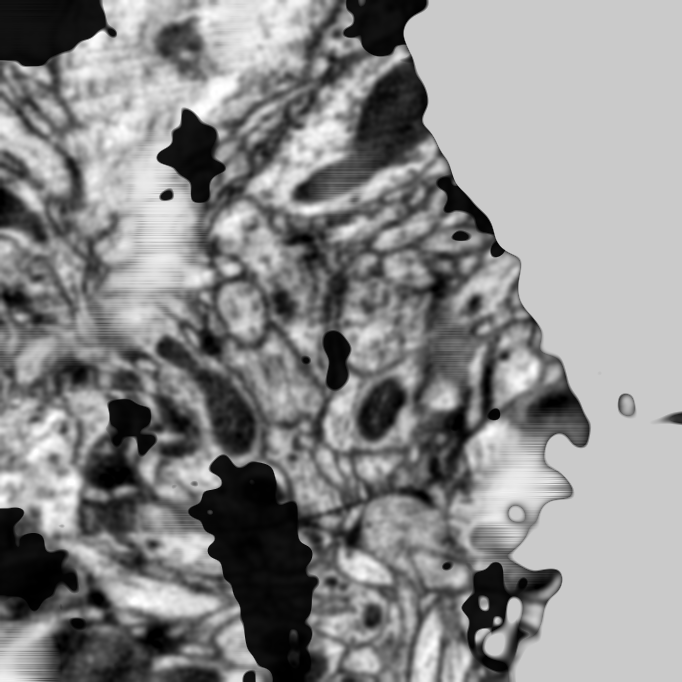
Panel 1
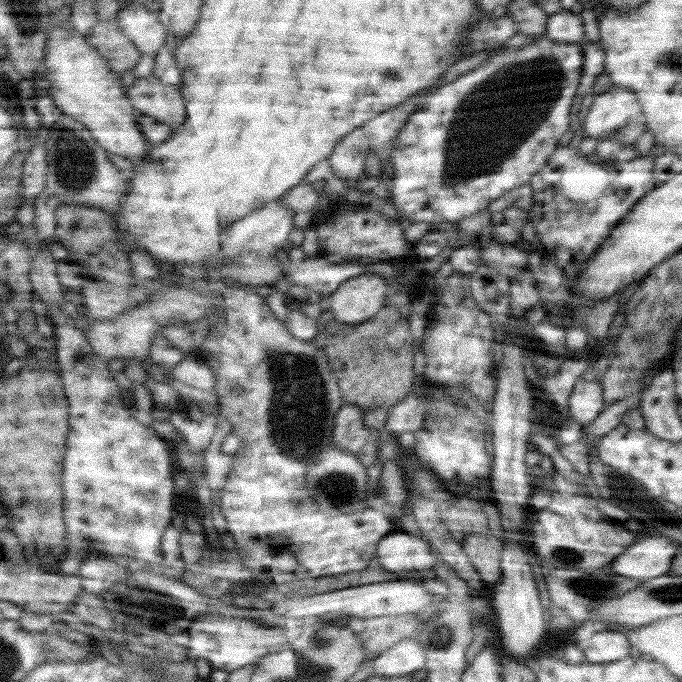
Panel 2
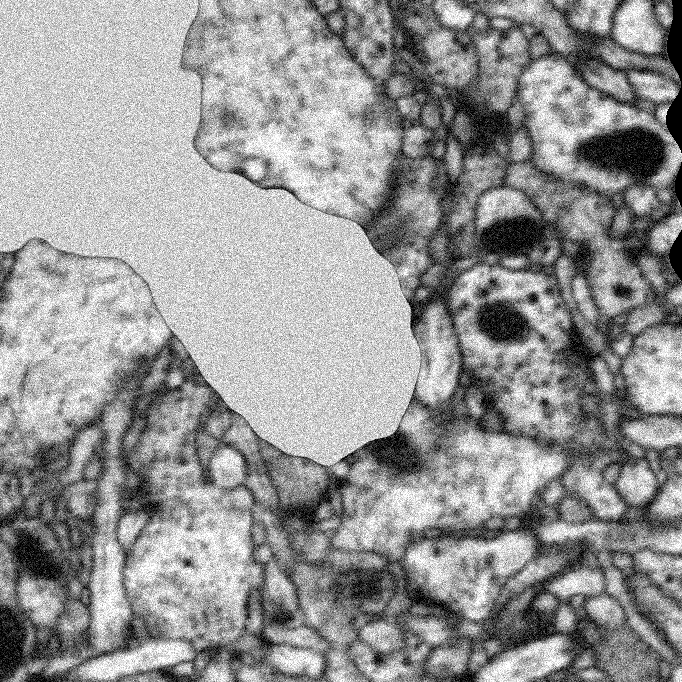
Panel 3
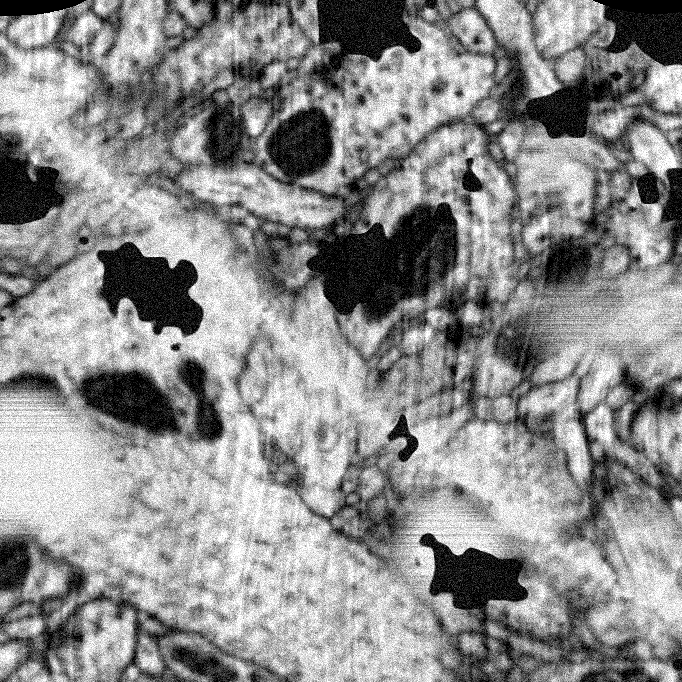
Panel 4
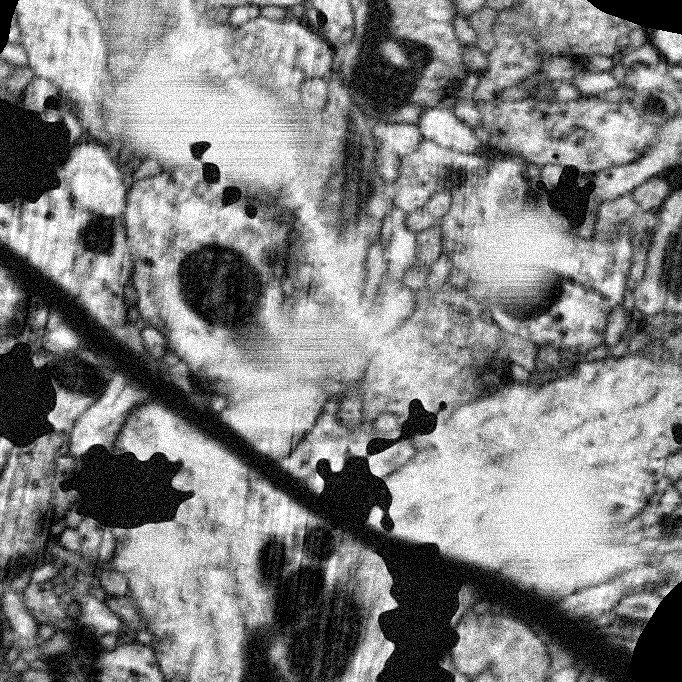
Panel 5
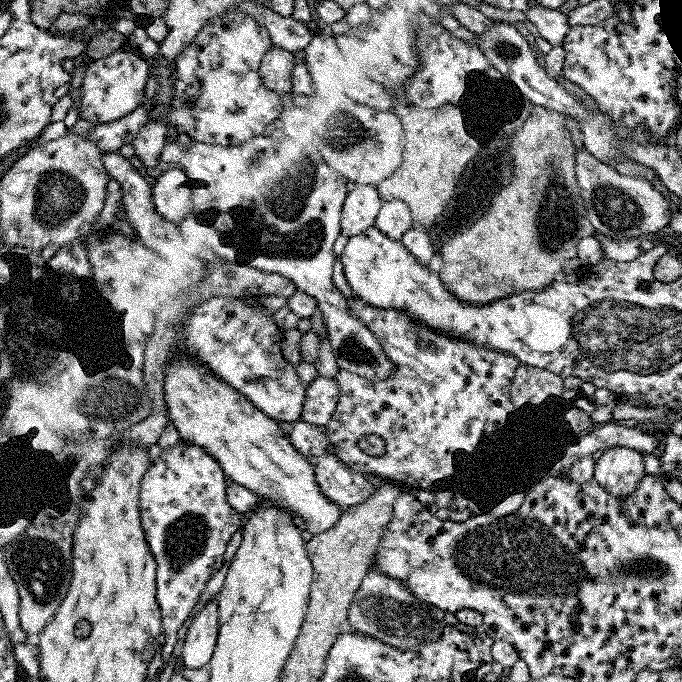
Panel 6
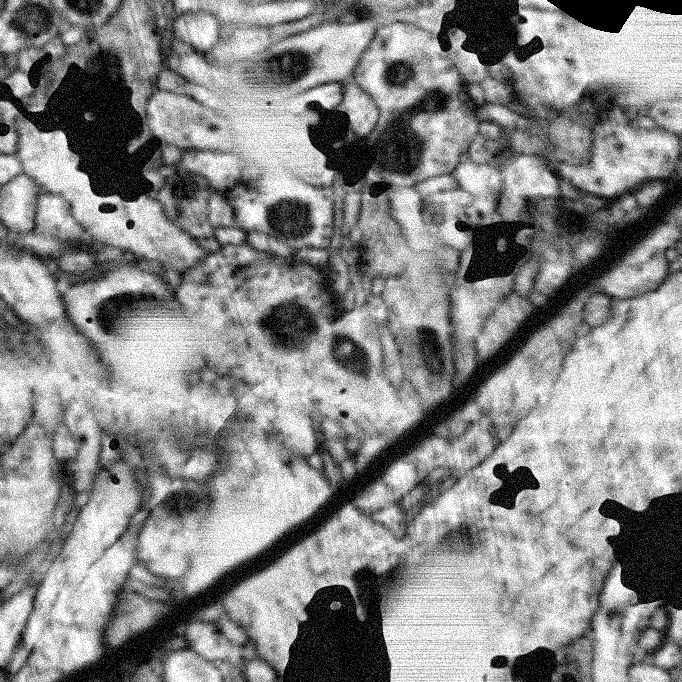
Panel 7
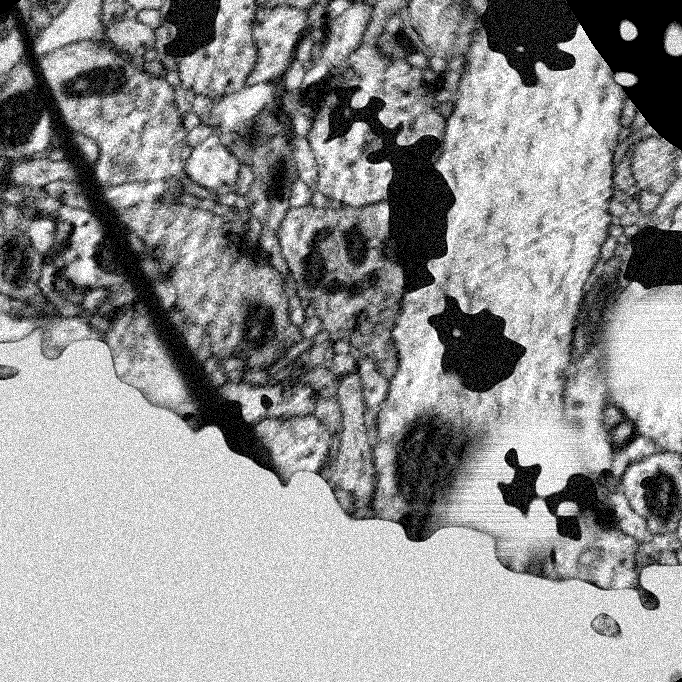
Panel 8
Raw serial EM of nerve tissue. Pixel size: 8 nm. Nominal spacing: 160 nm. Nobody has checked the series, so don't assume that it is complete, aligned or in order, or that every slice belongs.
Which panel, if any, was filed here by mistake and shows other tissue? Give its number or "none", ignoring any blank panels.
6

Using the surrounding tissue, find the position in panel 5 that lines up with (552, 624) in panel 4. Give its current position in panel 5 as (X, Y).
(588, 294)

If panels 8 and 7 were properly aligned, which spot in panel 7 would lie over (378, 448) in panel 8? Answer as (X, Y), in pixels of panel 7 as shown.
(451, 500)

